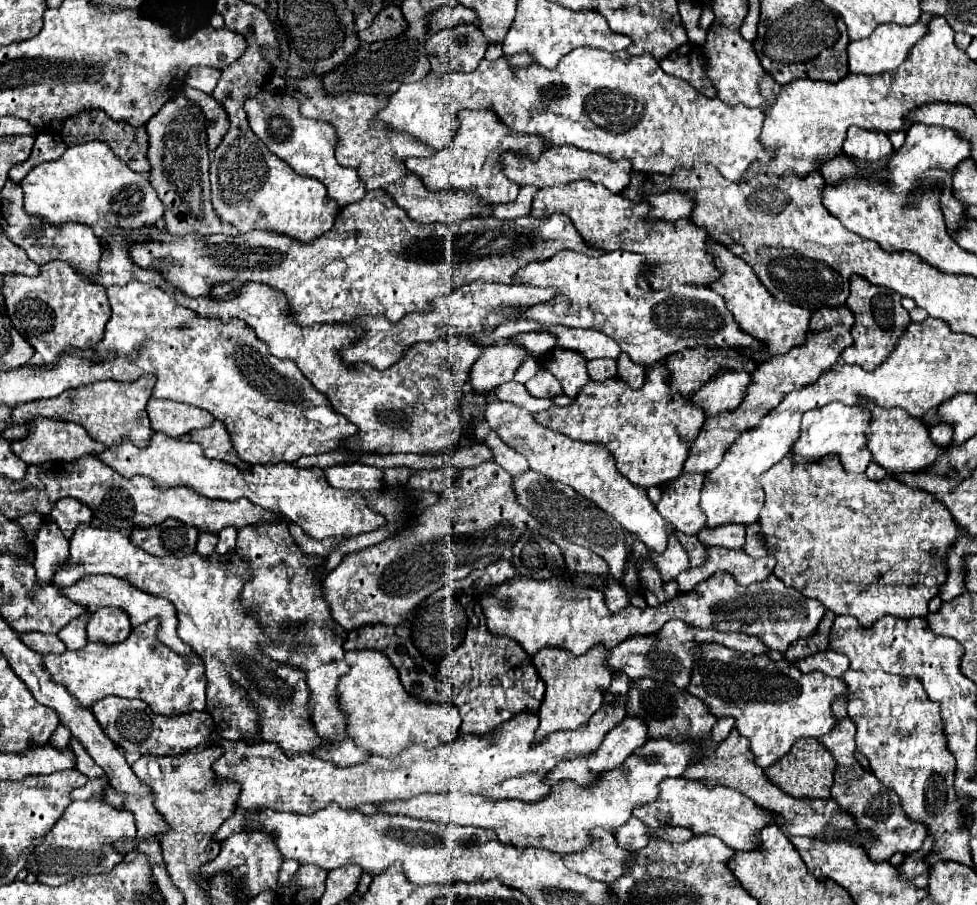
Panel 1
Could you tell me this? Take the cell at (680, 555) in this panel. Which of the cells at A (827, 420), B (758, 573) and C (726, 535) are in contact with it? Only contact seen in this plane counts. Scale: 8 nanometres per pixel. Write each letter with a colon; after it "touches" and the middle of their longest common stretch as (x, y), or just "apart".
A: apart
B: touches (682, 572)
C: apart

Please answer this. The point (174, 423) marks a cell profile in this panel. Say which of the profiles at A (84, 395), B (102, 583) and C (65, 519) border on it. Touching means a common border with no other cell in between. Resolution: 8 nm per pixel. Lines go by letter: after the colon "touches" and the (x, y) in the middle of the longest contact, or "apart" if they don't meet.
A: touches (148, 416)
B: apart
C: apart

